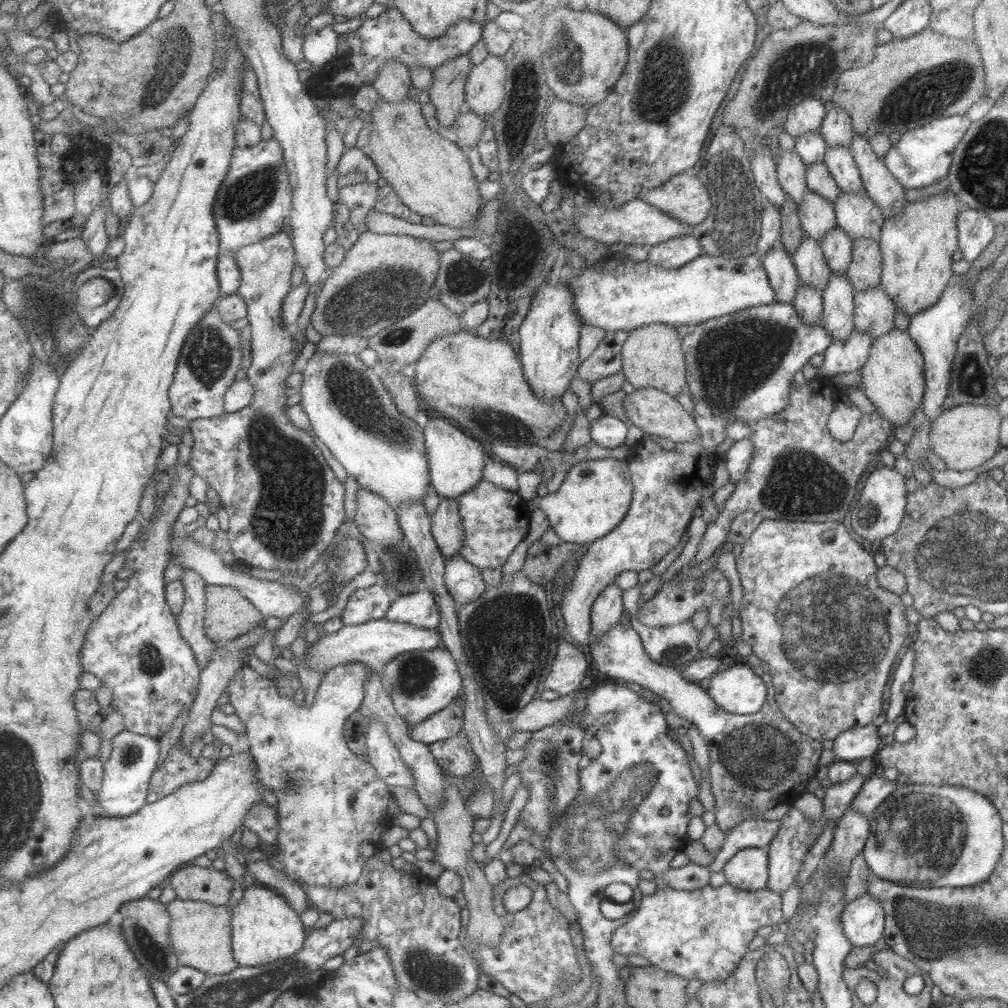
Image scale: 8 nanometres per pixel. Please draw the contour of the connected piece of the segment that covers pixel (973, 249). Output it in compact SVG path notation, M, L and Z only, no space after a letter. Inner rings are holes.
M968 208L959 214L957 227L958 246L964 260L969 263L982 254L982 250L992 242L999 230L988 214L975 208Z

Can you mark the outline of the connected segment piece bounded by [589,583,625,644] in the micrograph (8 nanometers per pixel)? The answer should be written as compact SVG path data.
M614 583L606 586L606 588L598 595L594 601L592 608L593 630L591 631L591 640L589 644L594 644L603 634L609 632L625 612L622 603L622 592L620 587Z

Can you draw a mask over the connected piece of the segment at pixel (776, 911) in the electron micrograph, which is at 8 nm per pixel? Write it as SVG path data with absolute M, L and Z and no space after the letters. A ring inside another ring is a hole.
M728 883L720 887L712 887L709 884L694 891L657 888L653 894L642 897L640 906L626 924L614 930L612 948L629 958L632 955L642 956L650 961L651 966L688 982L694 979L704 983L724 981L734 973L744 954L749 951L748 944L756 936L756 930L762 926L779 925L784 920L782 895L768 887L752 892L737 889Z

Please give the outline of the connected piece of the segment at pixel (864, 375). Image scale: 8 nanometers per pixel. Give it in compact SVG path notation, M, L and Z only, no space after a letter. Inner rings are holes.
M892 327L890 333L872 342L868 360L861 368L861 381L866 396L876 407L874 418L888 420L894 430L909 426L910 415L916 411L918 405L923 404L926 380L924 355L918 345L914 344L908 331Z

